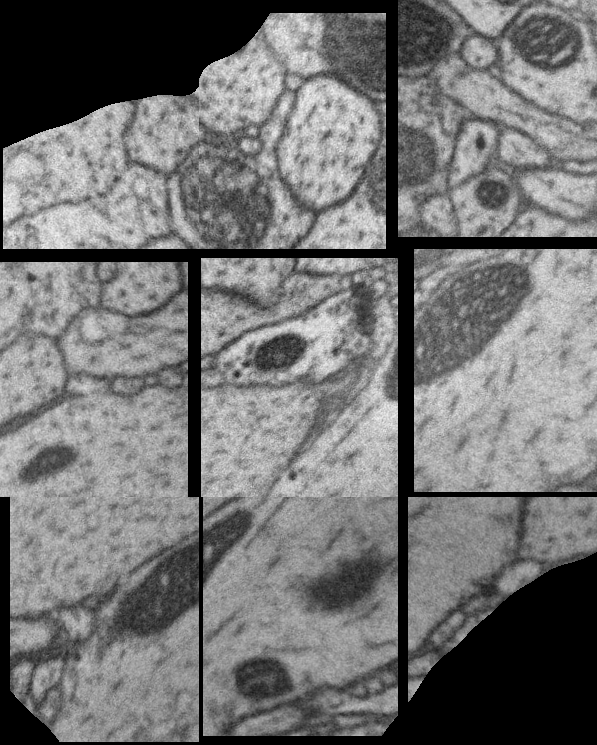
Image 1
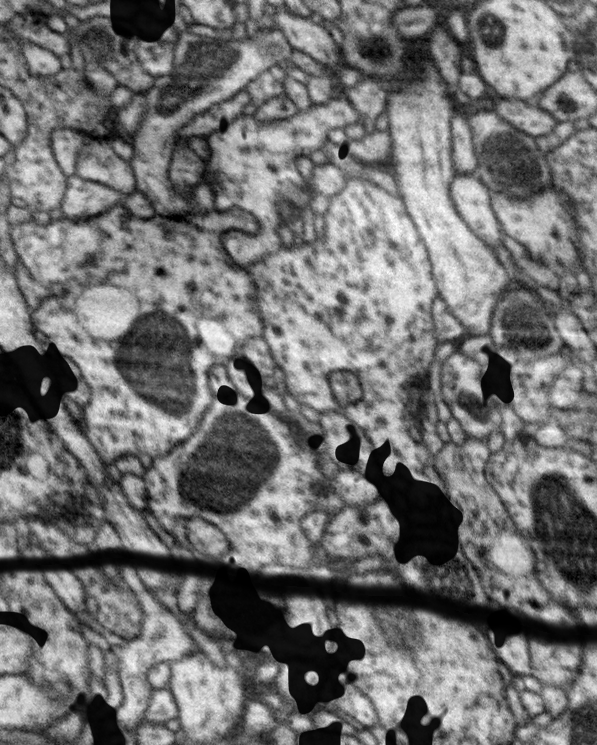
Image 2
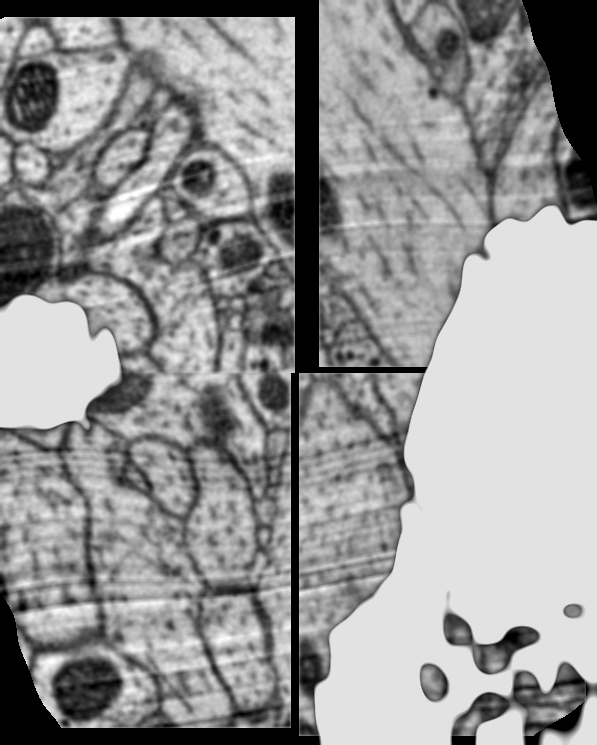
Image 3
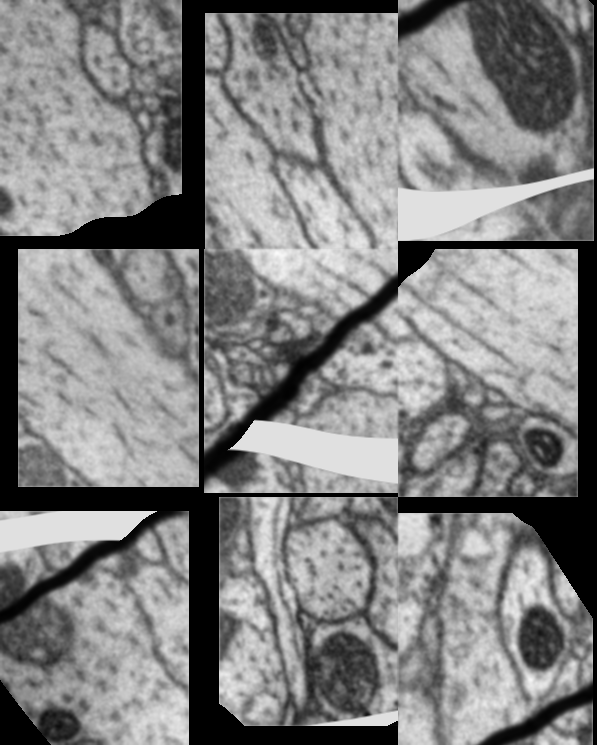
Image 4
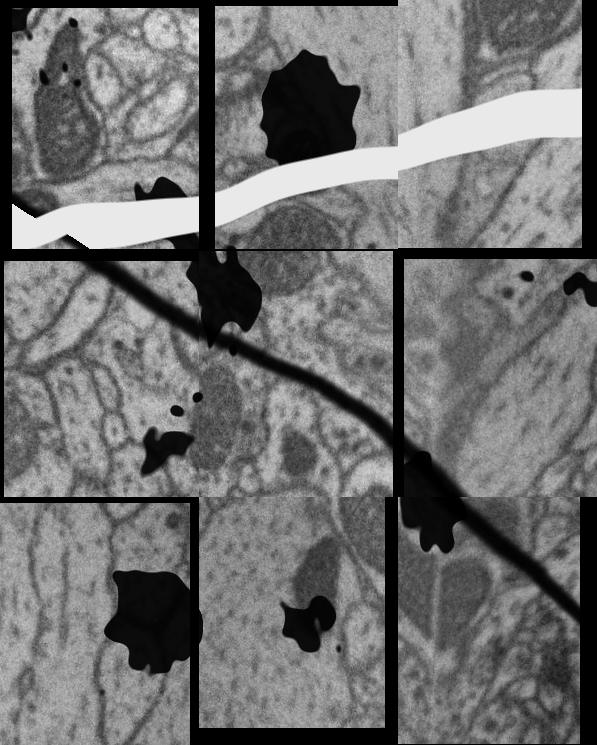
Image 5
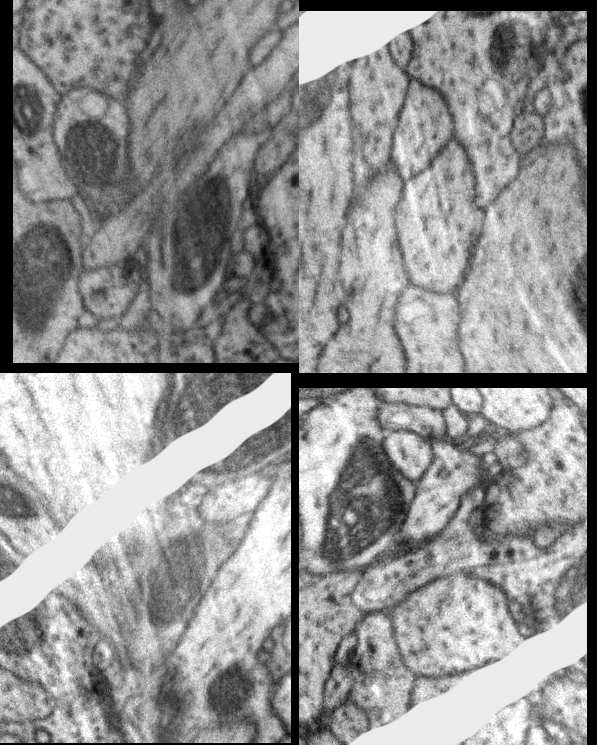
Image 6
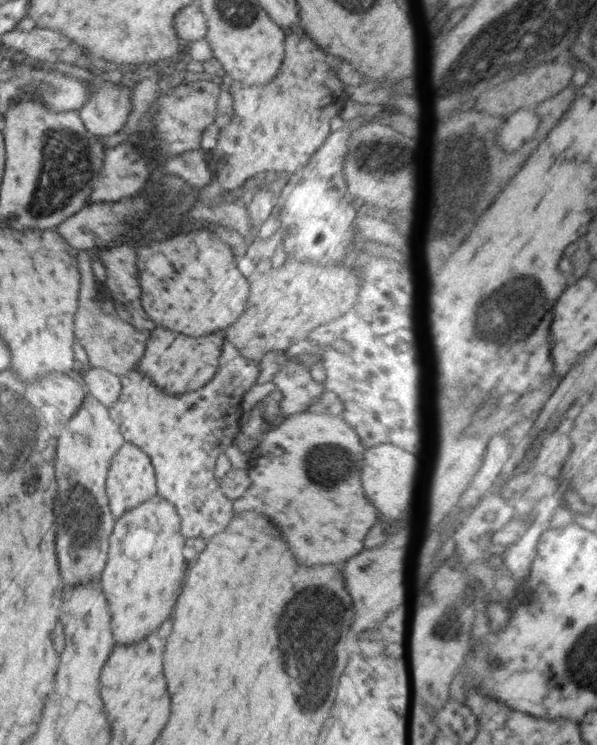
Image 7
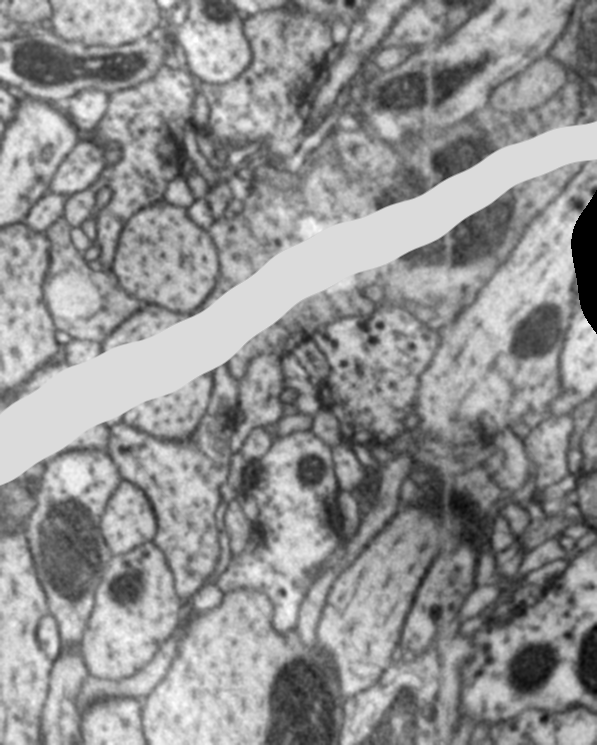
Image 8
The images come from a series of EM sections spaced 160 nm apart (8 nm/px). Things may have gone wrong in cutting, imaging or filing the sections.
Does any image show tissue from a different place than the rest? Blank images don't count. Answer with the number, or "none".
2

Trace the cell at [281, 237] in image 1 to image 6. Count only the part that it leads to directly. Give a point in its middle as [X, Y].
[484, 64]

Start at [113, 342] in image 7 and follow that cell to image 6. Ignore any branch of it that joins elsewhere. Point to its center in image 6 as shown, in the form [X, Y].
[347, 724]

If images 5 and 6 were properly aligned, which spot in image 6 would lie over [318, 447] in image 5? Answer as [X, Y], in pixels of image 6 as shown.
[32, 85]

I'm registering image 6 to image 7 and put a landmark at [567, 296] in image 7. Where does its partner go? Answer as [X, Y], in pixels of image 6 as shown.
[276, 682]

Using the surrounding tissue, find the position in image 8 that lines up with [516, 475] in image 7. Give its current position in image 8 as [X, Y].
[538, 489]

